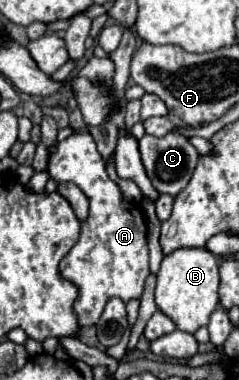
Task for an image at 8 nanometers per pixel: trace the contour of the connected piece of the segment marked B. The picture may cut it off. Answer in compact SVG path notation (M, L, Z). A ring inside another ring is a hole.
M197 247L175 249L173 253L165 255L161 261L157 273L155 303L177 325L179 331L195 333L199 327L209 323L211 311L219 305L217 289L219 289L219 271L213 253Z

